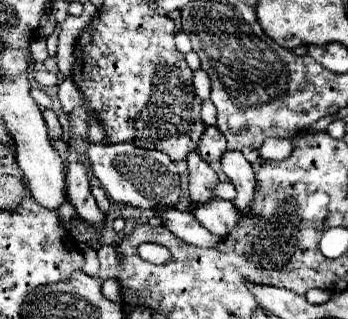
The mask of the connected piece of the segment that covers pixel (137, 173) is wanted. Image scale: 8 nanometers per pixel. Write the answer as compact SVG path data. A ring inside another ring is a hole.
M107 143L107 145L89 145L87 157L107 197L115 203L131 205L137 209L165 209L175 207L175 203L181 197L175 163L165 153L139 149L131 143L115 143L115 145Z

